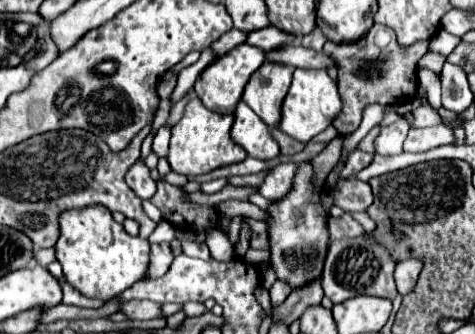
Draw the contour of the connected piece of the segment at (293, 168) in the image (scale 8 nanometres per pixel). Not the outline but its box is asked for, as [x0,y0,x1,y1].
[259,164,297,202]

